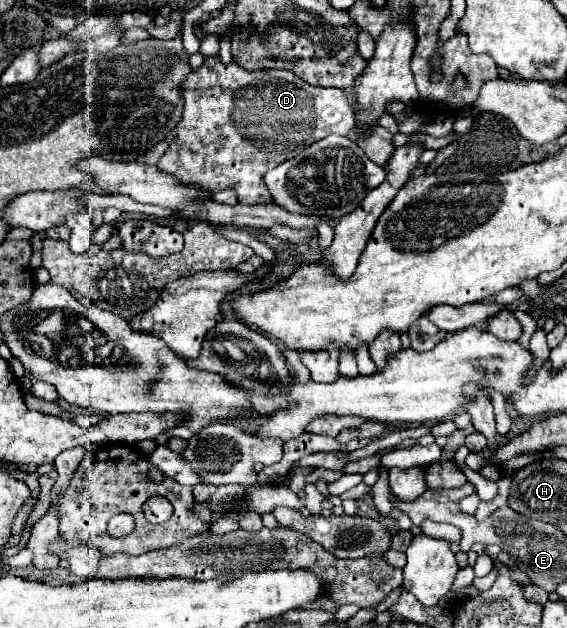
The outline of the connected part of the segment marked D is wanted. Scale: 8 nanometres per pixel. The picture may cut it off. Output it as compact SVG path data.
M210 57L204 59L204 65L198 71L190 73L180 91L186 101L182 121L164 141L154 145L154 149L148 149L138 161L158 165L168 173L182 177L182 181L202 181L202 185L210 185L214 193L236 187L238 201L246 205L270 203L270 195L262 181L268 169L288 161L330 133L350 135L354 129L354 111L344 89L310 85L286 69L246 71L238 63L224 65L218 57Z

